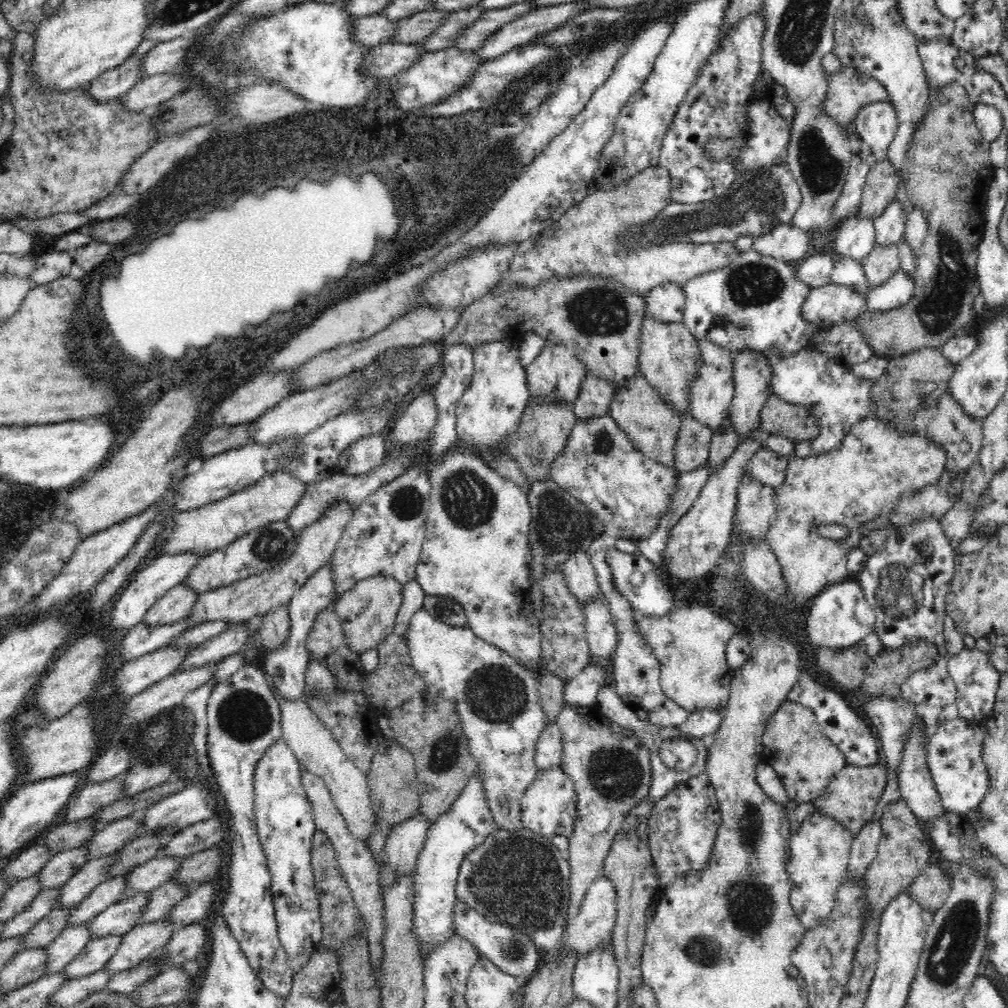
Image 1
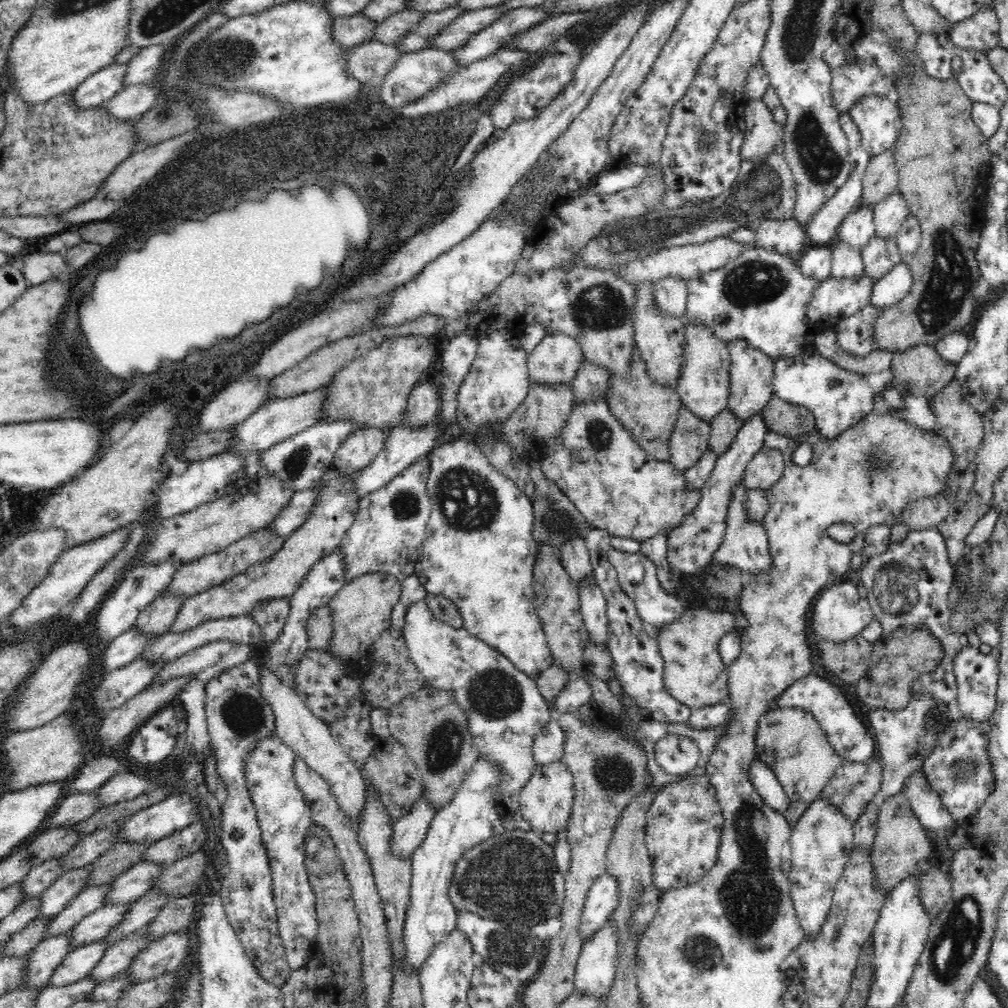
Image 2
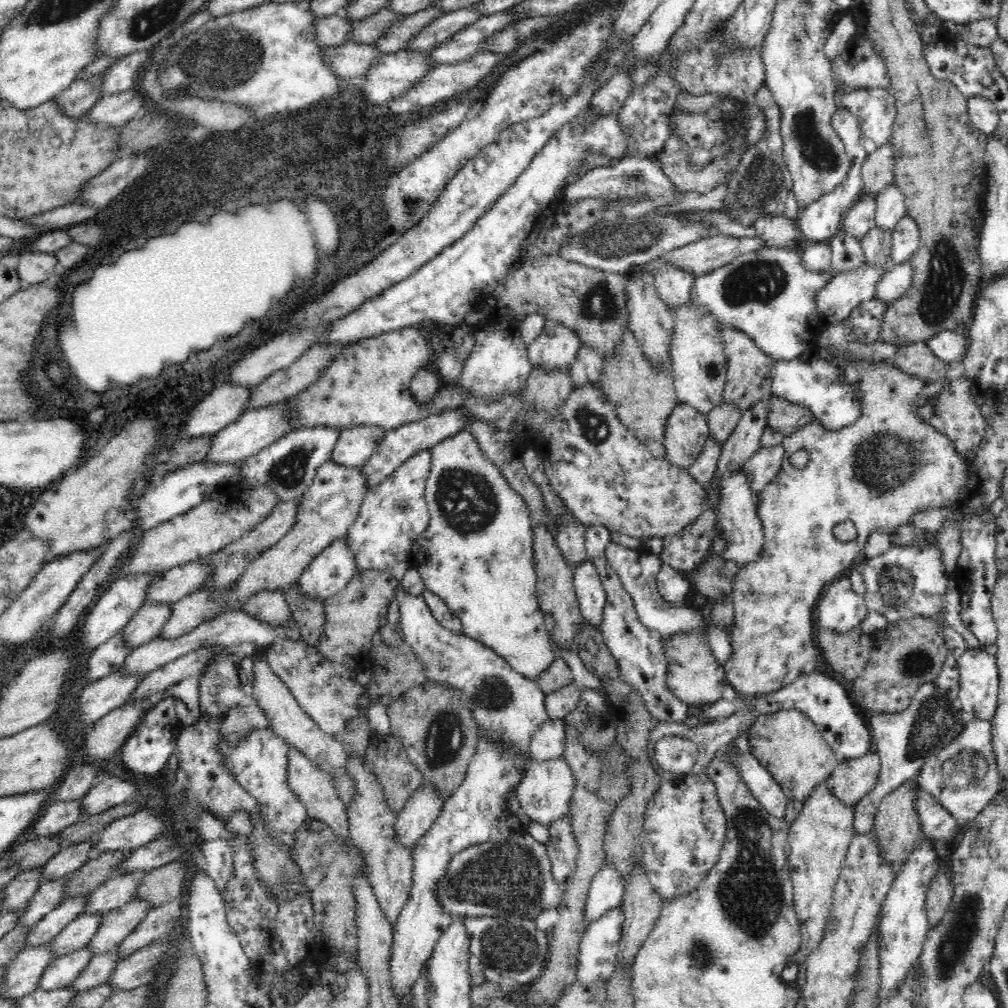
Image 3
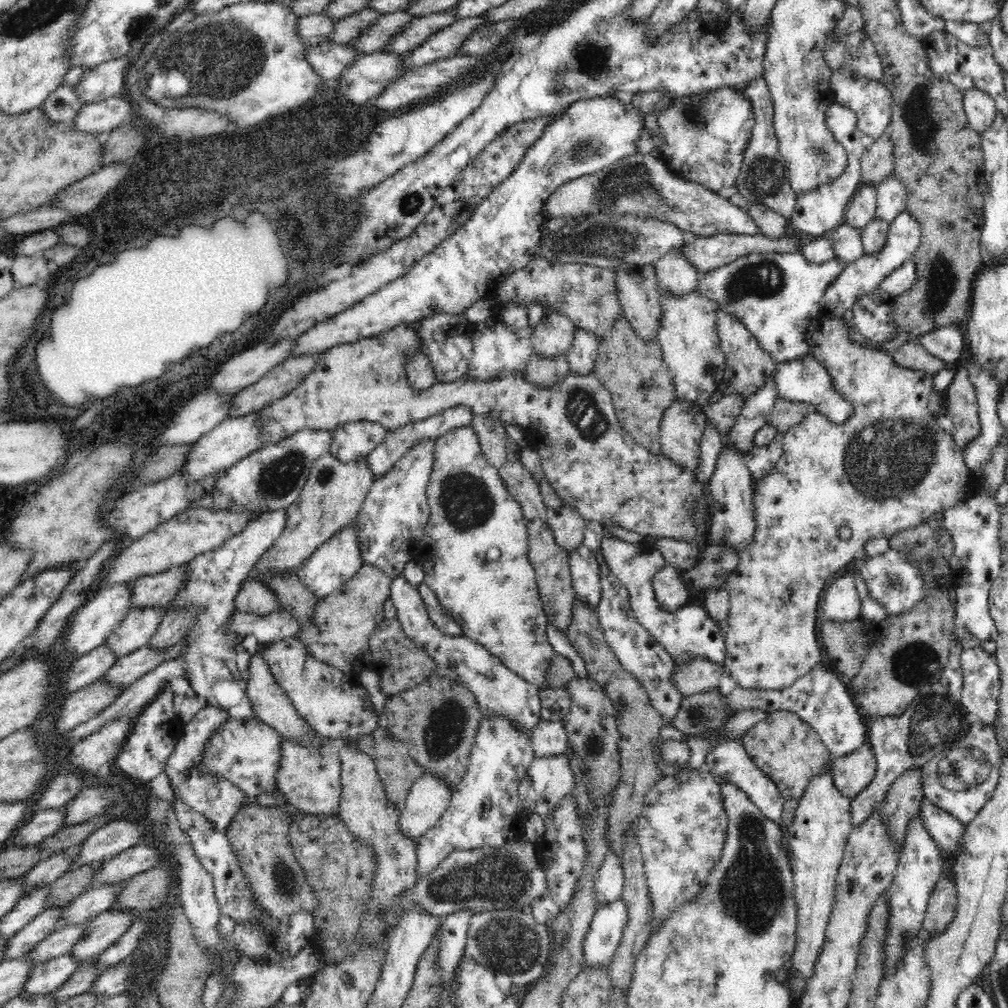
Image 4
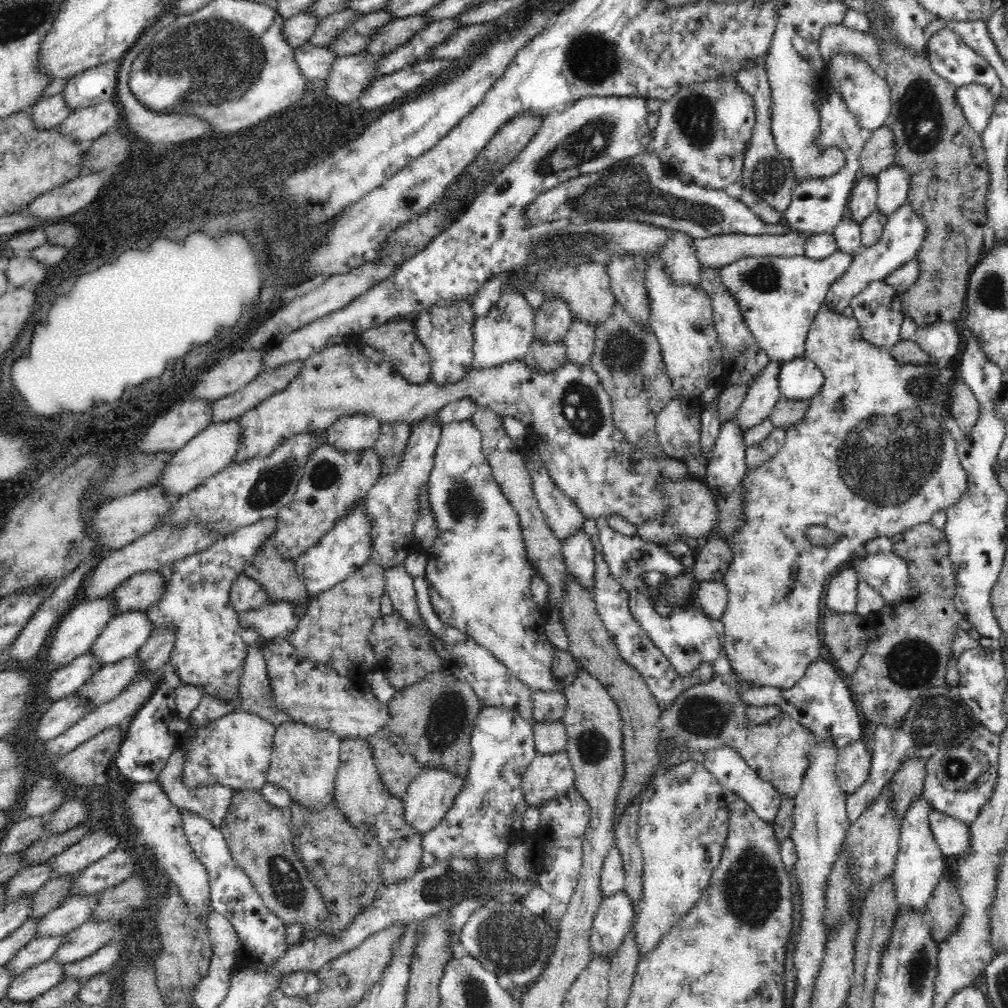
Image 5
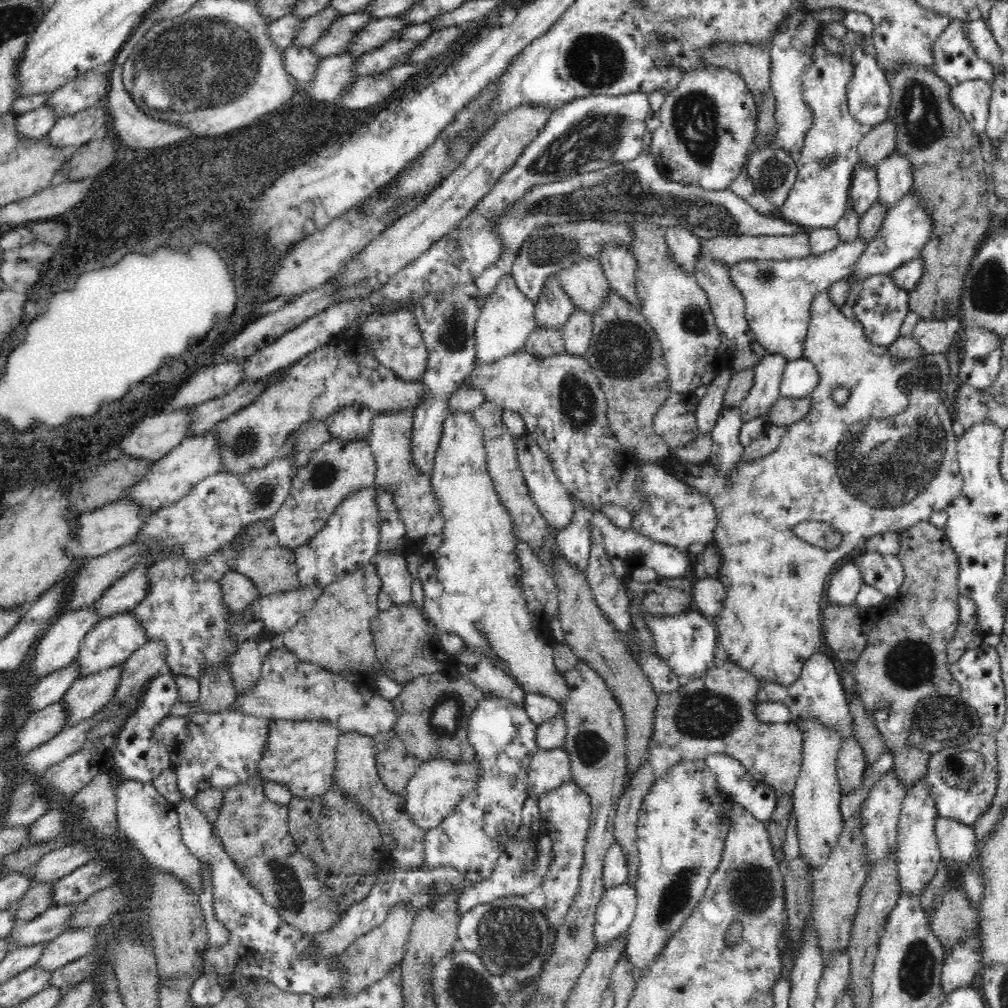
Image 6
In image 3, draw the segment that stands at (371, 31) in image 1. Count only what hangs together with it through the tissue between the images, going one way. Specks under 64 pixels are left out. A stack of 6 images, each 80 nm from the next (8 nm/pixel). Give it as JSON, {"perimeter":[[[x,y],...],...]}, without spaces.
{"perimeter":[[[340,14],[315,18],[315,39],[322,47],[348,43],[348,32],[354,20],[346,20]]]}

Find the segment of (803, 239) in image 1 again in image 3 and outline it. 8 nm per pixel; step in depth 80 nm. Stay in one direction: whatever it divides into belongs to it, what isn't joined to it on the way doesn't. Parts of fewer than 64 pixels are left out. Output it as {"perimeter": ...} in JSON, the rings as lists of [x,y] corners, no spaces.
{"perimeter":[[[760,213],[754,223],[755,236],[764,240],[768,247],[795,248],[796,241],[800,238],[800,231],[794,219]]]}

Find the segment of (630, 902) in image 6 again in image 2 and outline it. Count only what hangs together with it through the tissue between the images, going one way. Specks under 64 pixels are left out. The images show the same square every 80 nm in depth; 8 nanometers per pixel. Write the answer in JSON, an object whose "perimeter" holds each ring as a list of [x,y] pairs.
{"perimeter":[[[610,920],[584,942],[575,970],[575,988],[606,1003],[615,979],[618,956],[618,933]]]}

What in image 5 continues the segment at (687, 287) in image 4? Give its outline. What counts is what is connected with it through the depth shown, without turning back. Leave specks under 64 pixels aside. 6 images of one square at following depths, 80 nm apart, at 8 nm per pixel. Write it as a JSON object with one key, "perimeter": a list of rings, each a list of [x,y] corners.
{"perimeter":[[[672,231],[669,241],[660,252],[664,269],[678,283],[698,285],[700,282],[701,266],[696,257],[696,247],[693,238],[680,231]]]}

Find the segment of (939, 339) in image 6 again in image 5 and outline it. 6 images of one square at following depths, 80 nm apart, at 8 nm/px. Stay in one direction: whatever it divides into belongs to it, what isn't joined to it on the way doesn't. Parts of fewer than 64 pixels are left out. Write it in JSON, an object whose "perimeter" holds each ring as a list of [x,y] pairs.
{"perimeter":[[[937,322],[928,326],[919,326],[915,339],[931,357],[946,362],[960,350],[960,334],[952,323]]]}

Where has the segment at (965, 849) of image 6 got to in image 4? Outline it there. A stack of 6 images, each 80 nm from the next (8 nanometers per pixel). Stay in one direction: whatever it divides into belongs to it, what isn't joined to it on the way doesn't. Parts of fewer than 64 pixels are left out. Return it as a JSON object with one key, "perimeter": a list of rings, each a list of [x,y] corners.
{"perimeter":[[[925,799],[921,804],[920,817],[939,848],[952,853],[960,849],[965,832],[962,821]]]}

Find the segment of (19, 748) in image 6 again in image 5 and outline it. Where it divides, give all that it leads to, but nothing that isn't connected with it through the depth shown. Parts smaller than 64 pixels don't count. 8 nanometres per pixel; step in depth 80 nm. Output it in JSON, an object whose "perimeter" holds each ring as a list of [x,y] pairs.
{"perimeter":[[[77,693],[61,697],[60,700],[54,701],[38,720],[34,728],[34,738],[38,742],[52,740],[64,734],[88,712],[90,710],[87,710],[87,702],[77,696]]]}

